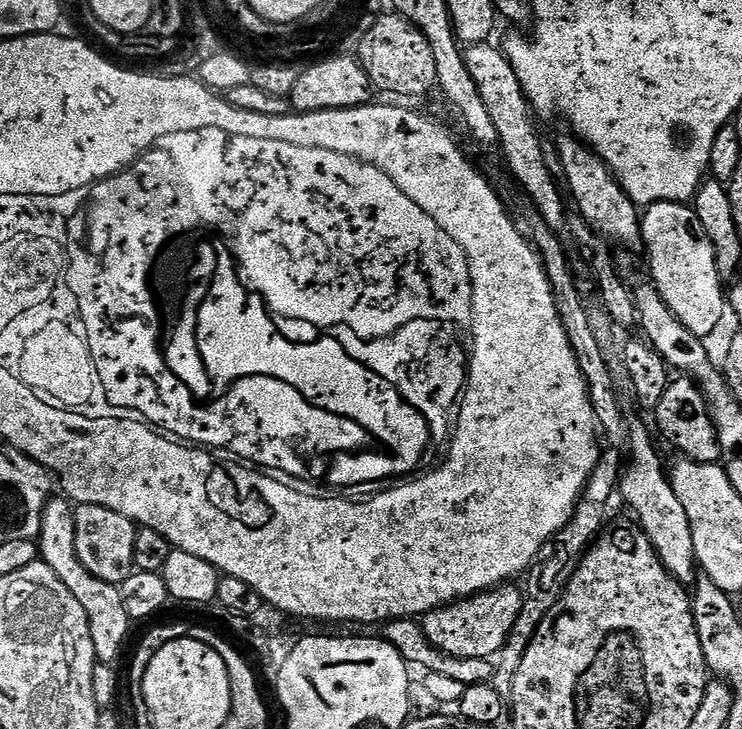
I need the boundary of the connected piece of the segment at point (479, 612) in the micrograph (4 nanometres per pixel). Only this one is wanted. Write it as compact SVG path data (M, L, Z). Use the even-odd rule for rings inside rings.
M505 582L487 592L477 592L474 596L466 596L455 604L445 604L427 612L422 617L422 627L426 638L440 652L458 658L478 658L487 660L495 657L499 649L506 643L514 628L524 596L521 589L512 582Z

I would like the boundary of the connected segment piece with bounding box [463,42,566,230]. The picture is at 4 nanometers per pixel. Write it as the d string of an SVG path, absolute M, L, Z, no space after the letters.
M485 42L465 47L463 49L465 64L469 68L470 77L474 78L478 94L482 96L483 105L486 106L487 113L490 114L490 119L497 130L500 140L498 151L504 155L513 178L532 199L531 207L536 213L541 215L552 229L560 230L566 224L566 215L564 216L566 196L558 180L556 185L556 180L552 177L552 168L544 157L544 144L540 141L539 130L536 129L537 117L522 90L522 82L518 82L518 74L514 74L514 66L510 66L507 56L499 47L491 48L492 46L491 43Z

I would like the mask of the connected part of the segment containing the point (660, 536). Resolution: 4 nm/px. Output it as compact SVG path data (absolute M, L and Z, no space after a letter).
M632 424L630 428L630 451L620 473L618 492L620 496L624 495L625 502L636 511L640 519L639 527L648 535L648 541L654 546L662 566L666 566L666 570L678 583L695 585L698 565L694 534L690 534L690 518L686 518L686 509L682 502L678 502L678 494L674 494L666 464L664 468L659 450L652 445L651 434L640 424Z

